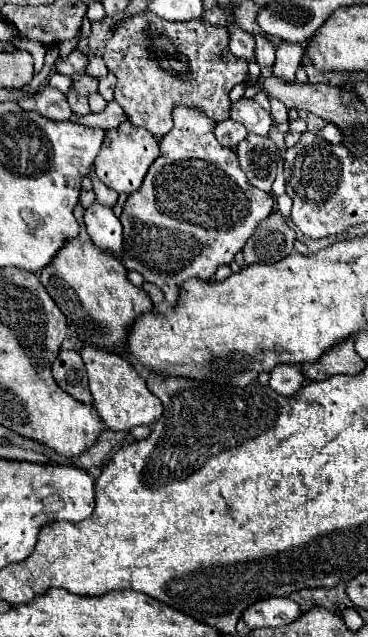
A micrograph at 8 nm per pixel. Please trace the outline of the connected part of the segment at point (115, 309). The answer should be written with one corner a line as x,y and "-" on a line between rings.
78,204
78,208
74,210
74,216
80,224
78,238
64,244
64,248
56,254
52,264
48,264
40,272
40,282
62,310
70,330
78,336
80,342
118,352
120,356
130,356
128,352
130,328
134,326
138,316
142,316
144,312
156,312
156,308
150,296
128,280
122,262
112,256
104,256
94,246
84,226
84,210
86,208
82,204

